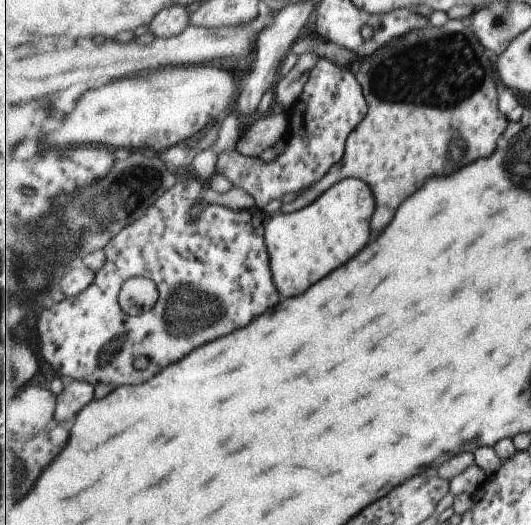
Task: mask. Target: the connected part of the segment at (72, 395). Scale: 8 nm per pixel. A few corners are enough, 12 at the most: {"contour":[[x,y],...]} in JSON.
{"contour":[[75,379],[58,396],[56,422],[77,416],[95,385]]}

